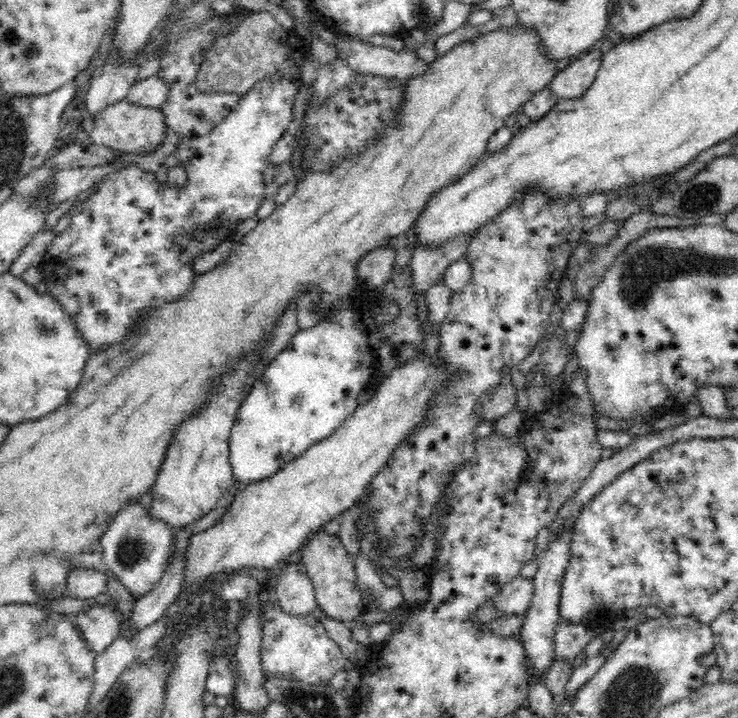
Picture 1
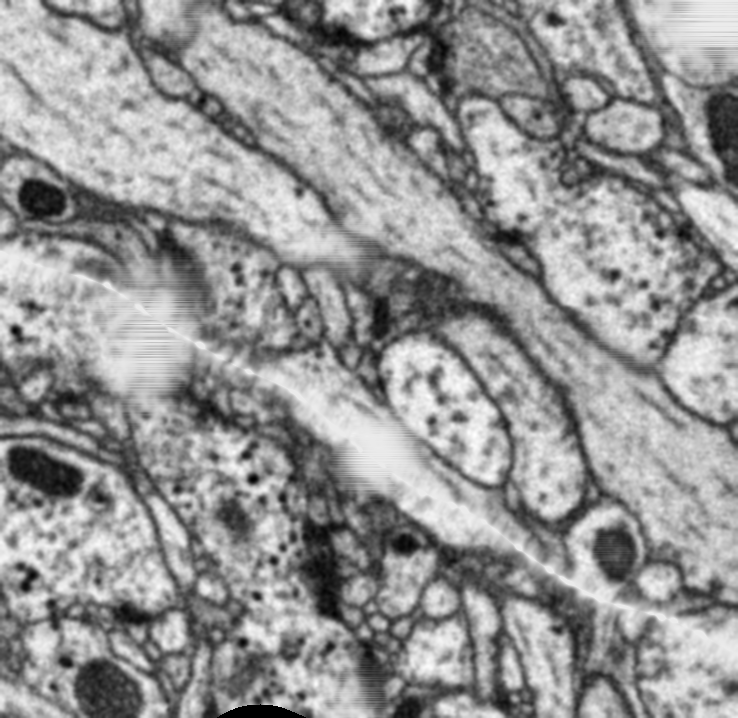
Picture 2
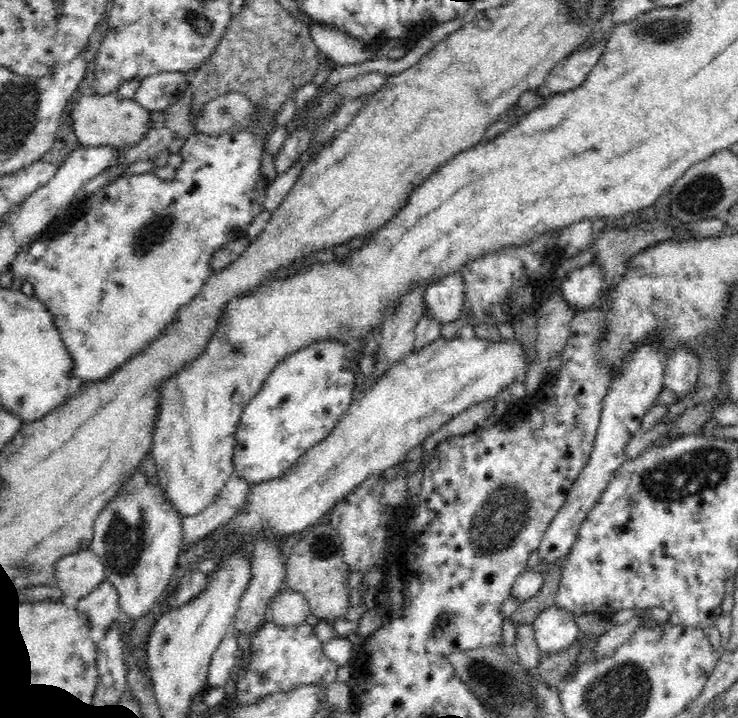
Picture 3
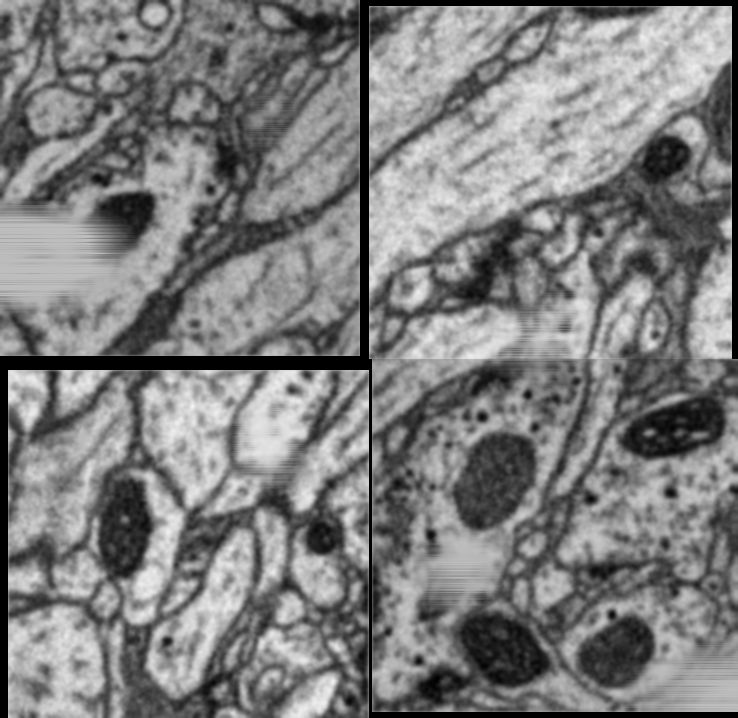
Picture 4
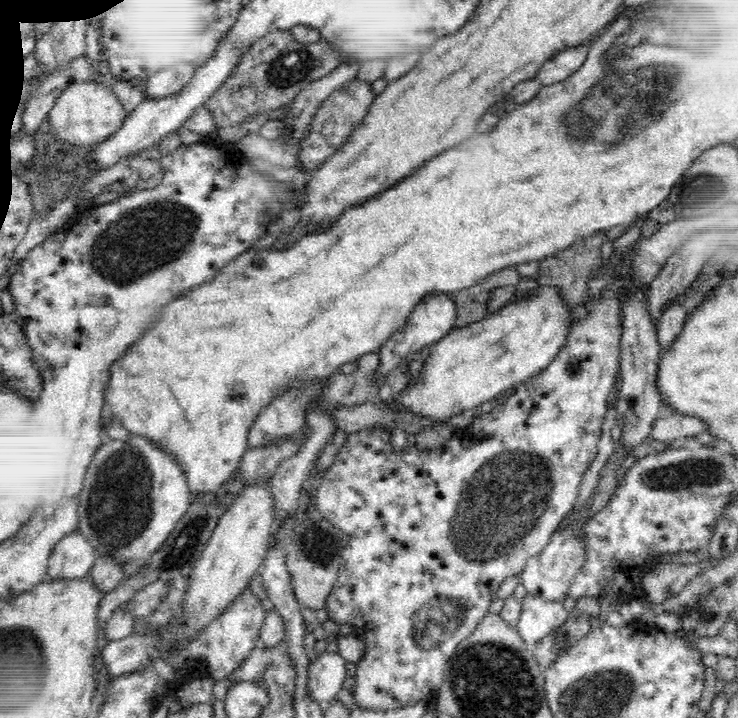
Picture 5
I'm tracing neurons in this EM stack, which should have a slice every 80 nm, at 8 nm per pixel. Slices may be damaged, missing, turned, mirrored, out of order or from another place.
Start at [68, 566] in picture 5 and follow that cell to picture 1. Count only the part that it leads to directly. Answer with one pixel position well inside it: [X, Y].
[82, 583]

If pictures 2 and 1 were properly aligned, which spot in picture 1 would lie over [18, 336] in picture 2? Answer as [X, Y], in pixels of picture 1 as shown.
[714, 339]

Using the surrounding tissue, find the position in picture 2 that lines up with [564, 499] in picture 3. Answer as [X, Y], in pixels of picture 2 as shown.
[168, 496]

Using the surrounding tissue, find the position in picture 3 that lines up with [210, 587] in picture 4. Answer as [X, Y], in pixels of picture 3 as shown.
[206, 588]

